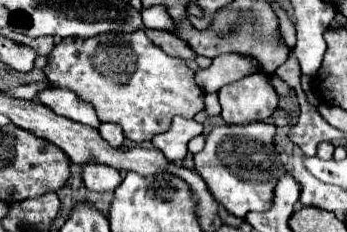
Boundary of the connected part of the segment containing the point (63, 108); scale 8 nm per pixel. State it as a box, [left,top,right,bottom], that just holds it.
[39,87,101,129]

